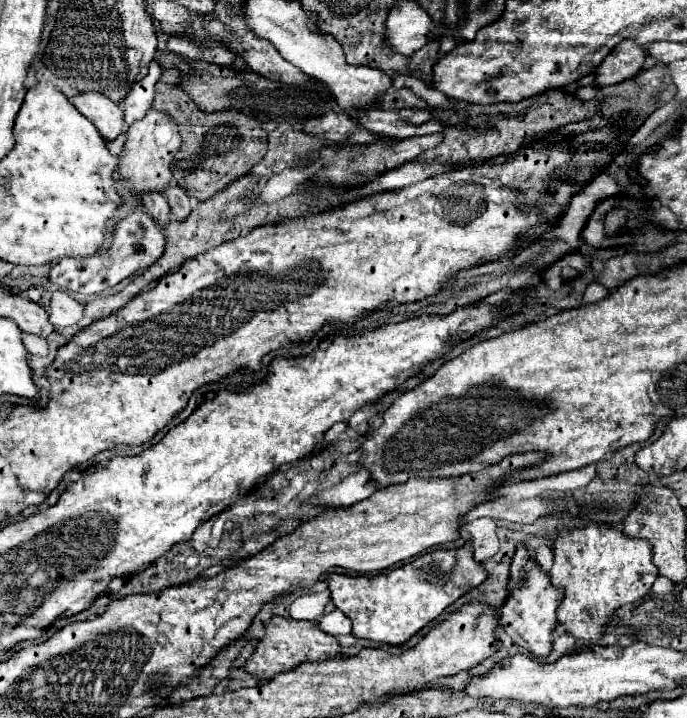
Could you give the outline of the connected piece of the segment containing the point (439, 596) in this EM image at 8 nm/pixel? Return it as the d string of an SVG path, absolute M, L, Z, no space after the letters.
M465 544L455 550L455 562L441 566L441 550L425 554L413 562L393 568L377 576L345 576L329 574L325 578L331 590L331 602L353 624L353 636L373 640L379 644L401 646L423 626L435 620L449 604L467 594L471 588L485 582L485 568L473 560L473 546Z

